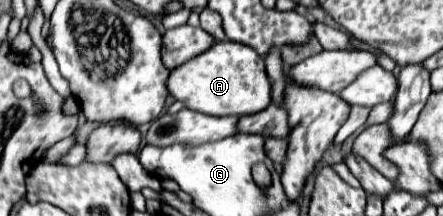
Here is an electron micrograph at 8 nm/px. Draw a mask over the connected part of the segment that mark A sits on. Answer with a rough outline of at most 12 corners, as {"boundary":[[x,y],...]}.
{"boundary":[[214,43],[172,69],[188,109],[252,115],[272,101],[264,57]]}

